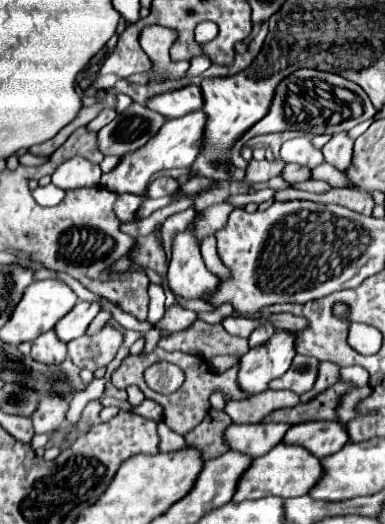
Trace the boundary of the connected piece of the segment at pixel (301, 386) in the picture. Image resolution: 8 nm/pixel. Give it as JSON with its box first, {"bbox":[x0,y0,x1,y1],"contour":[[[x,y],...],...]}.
{"bbox":[269,356,319,394],"contour":[[[295,356],[291,370],[287,374],[283,374],[281,378],[271,380],[269,388],[293,390],[295,394],[303,394],[313,386],[313,382],[317,378],[317,366],[319,366],[319,360],[315,360],[311,356]]]}

